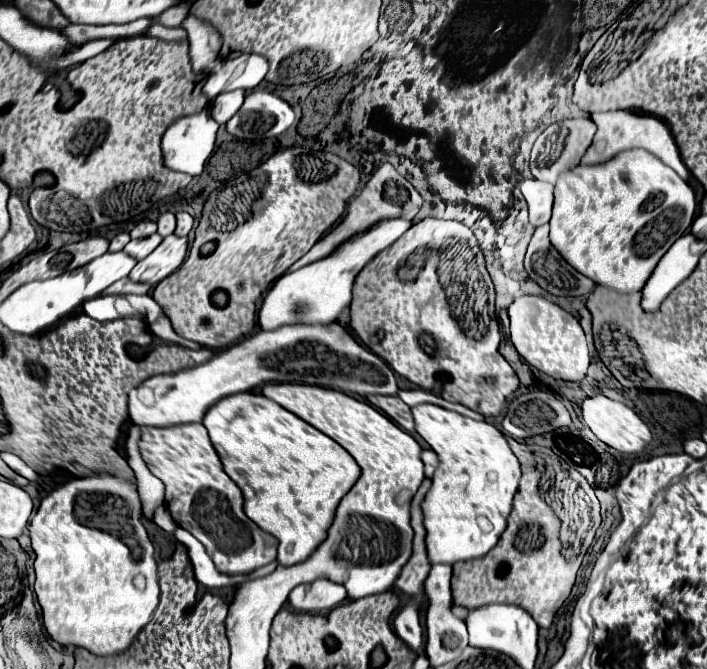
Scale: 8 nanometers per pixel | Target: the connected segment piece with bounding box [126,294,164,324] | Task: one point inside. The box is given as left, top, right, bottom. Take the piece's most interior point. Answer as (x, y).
(144, 306)

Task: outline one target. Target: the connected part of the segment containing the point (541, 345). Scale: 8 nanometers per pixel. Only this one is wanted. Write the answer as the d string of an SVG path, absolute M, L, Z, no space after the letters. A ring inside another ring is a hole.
M522 296L510 304L508 316L510 316L510 340L518 350L518 354L528 364L558 380L580 382L586 376L590 364L588 346L582 326L572 314L568 314L558 304L542 296Z

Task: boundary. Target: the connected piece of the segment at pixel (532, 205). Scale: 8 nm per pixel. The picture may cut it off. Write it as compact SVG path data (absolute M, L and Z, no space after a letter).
M534 178L520 182L520 190L522 190L522 194L528 202L530 222L534 226L548 224L548 220L552 216L555 184L556 182L548 184L548 182L540 182L540 180L534 180Z

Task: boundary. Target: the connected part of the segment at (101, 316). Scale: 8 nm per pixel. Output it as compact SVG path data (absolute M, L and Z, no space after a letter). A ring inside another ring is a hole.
M98 296L98 298L88 300L88 302L84 304L84 312L86 312L90 318L100 320L100 322L122 318L124 314L120 314L114 304L116 304L116 296Z

